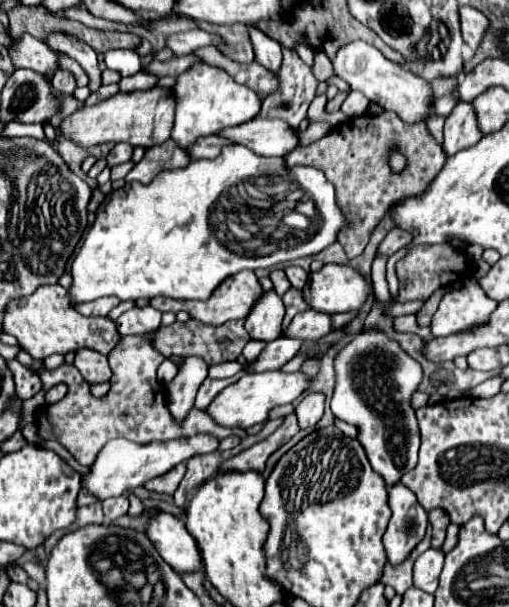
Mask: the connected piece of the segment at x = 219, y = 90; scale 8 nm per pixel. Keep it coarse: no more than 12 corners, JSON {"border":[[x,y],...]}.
{"border":[[195,63],[171,87],[171,139],[251,121],[255,91],[221,67]]}

